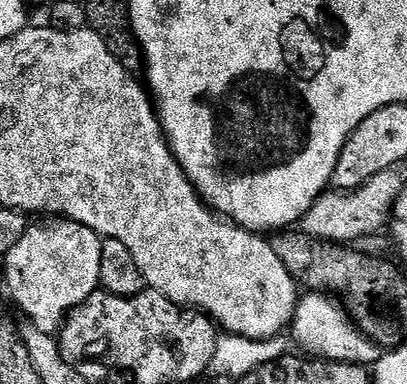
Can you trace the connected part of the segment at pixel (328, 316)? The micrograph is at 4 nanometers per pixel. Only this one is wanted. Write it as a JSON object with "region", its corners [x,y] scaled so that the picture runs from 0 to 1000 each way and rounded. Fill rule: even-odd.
{"region":[[[759,758],[735,773],[727,820],[717,826],[713,867],[749,919],[821,943],[860,943],[919,953],[934,940],[939,909],[907,875],[897,875],[865,839],[843,789],[794,760]],[[757,768],[757,771],[747,771]]]}

